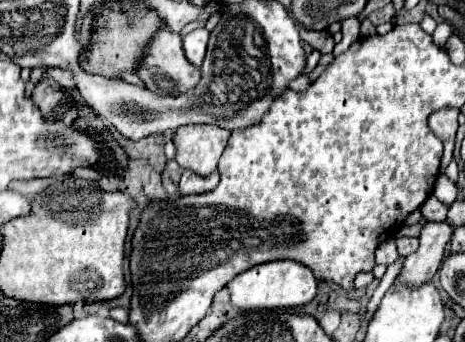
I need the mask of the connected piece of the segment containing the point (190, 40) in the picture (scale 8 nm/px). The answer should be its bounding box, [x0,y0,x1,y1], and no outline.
[183,29,209,65]

